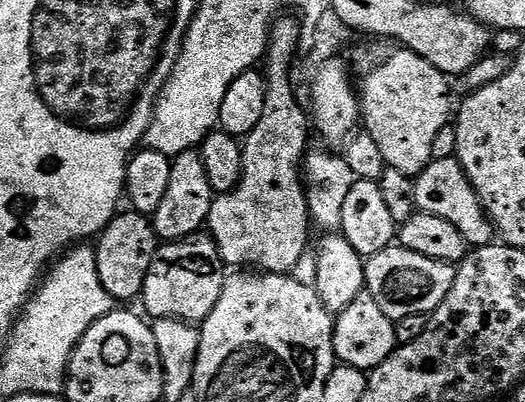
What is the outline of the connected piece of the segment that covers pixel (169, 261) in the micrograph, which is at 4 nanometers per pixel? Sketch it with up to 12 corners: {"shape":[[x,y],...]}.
{"shape":[[212,237],[161,245],[147,317],[203,324],[222,296]]}

